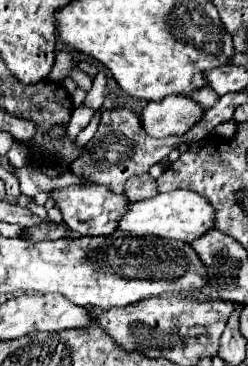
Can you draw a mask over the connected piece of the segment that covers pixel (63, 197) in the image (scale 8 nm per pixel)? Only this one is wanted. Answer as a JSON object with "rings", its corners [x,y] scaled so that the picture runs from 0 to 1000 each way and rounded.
{"rings":[[[298,505],[258,516],[218,516],[202,522],[202,544],[218,544],[226,566],[258,587],[258,609],[306,642],[444,642],[468,626],[484,593],[500,587],[516,555],[516,538],[444,527],[427,505],[363,505],[363,511]]]}

